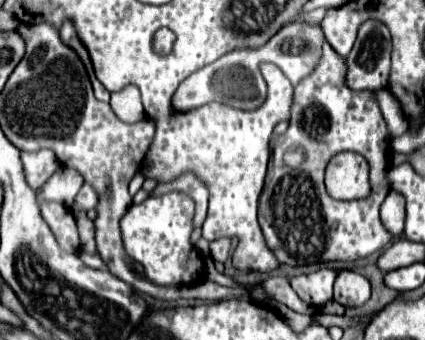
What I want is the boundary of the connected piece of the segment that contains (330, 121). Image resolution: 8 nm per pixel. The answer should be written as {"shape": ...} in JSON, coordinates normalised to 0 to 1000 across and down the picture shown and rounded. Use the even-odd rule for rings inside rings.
{"shape":[[[772,121],[758,126],[758,168],[744,185],[739,209],[720,221],[692,262],[692,321],[682,344],[678,385],[649,415],[635,450],[626,544],[612,574],[607,603],[607,650],[626,703],[626,721],[645,744],[659,779],[706,779],[725,774],[772,774],[772,768],[842,768],[861,762],[875,744],[899,738],[913,726],[922,697],[904,685],[904,662],[894,662],[894,603],[913,574],[904,556],[904,503],[913,497],[913,444],[918,444],[918,403],[904,368],[894,321],[866,297],[875,279],[871,268],[828,268],[809,250],[809,191],[814,179],[776,138]],[[805,444],[852,450],[852,462],[871,485],[871,526],[894,526],[894,550],[880,550],[871,585],[847,591],[791,591],[767,568],[762,550],[762,497],[776,468]]]}

